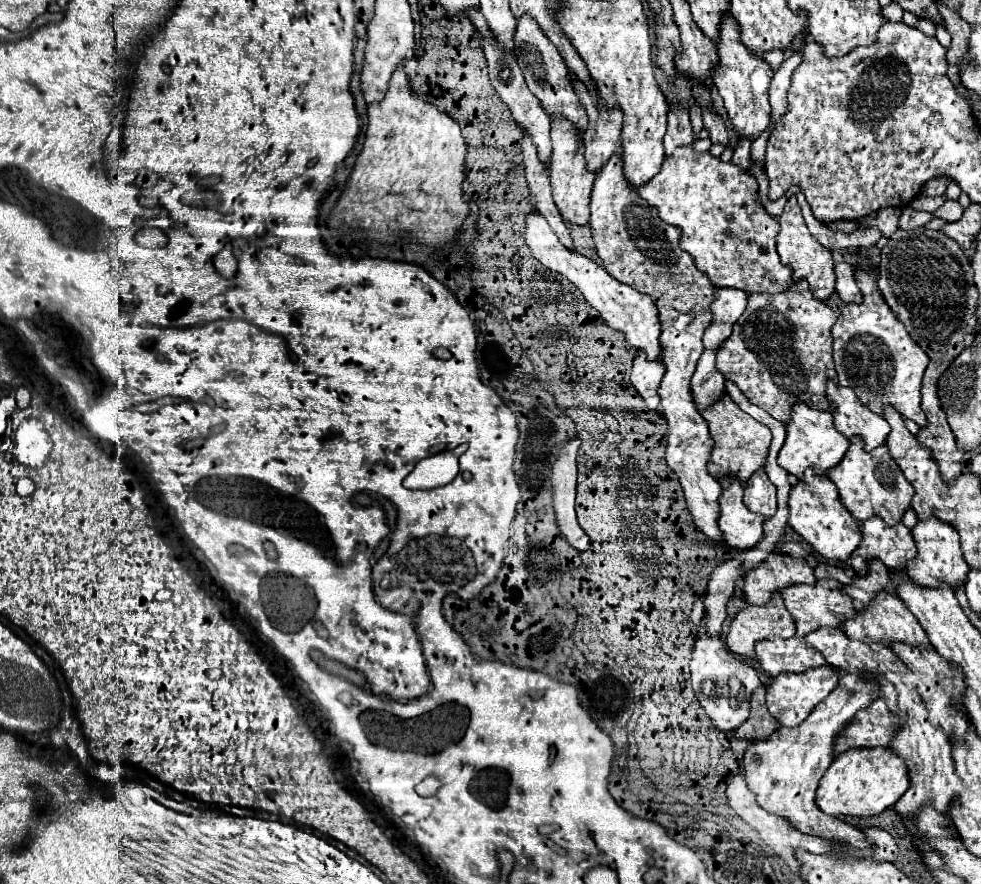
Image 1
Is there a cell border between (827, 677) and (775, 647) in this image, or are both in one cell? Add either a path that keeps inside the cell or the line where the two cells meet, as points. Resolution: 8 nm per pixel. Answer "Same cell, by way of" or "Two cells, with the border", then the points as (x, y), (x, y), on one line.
Two cells, with the border (769, 680), (772, 680), (773, 678), (775, 678), (775, 676), (779, 676), (779, 674), (804, 672), (809, 668), (824, 666), (828, 663)

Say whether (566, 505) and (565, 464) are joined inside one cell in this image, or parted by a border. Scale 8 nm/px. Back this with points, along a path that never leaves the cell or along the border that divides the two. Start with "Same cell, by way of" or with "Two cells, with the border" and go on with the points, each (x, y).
Same cell, by way of (568, 485)

